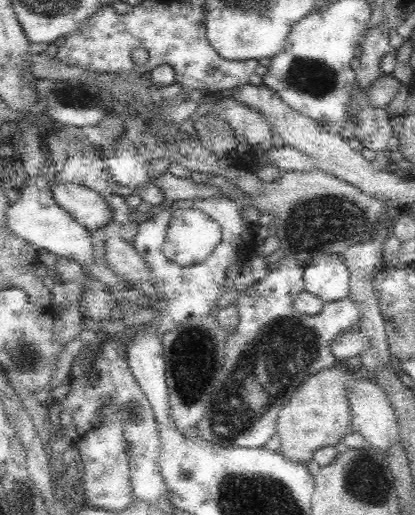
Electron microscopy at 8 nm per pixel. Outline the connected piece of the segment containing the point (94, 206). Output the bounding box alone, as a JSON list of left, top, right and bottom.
[51,180,112,233]

